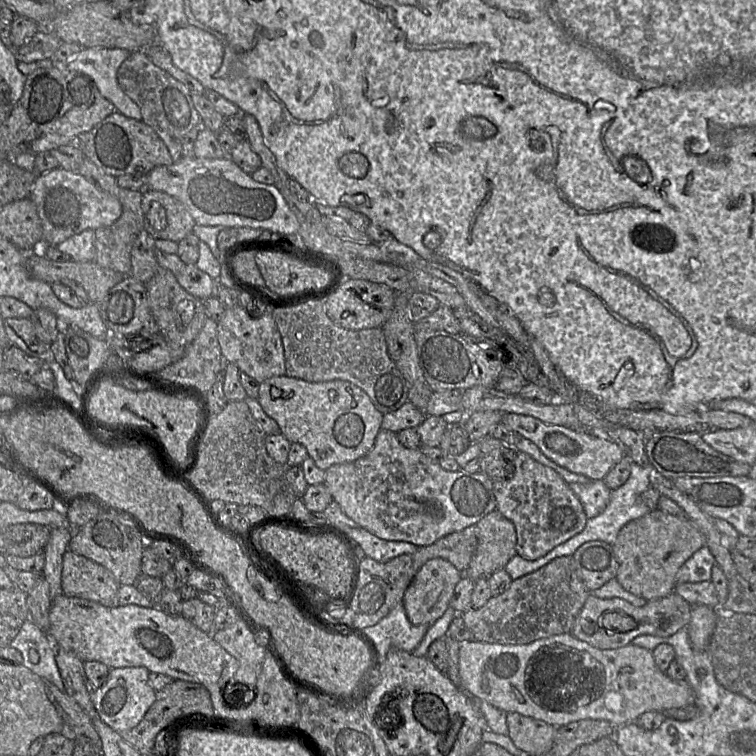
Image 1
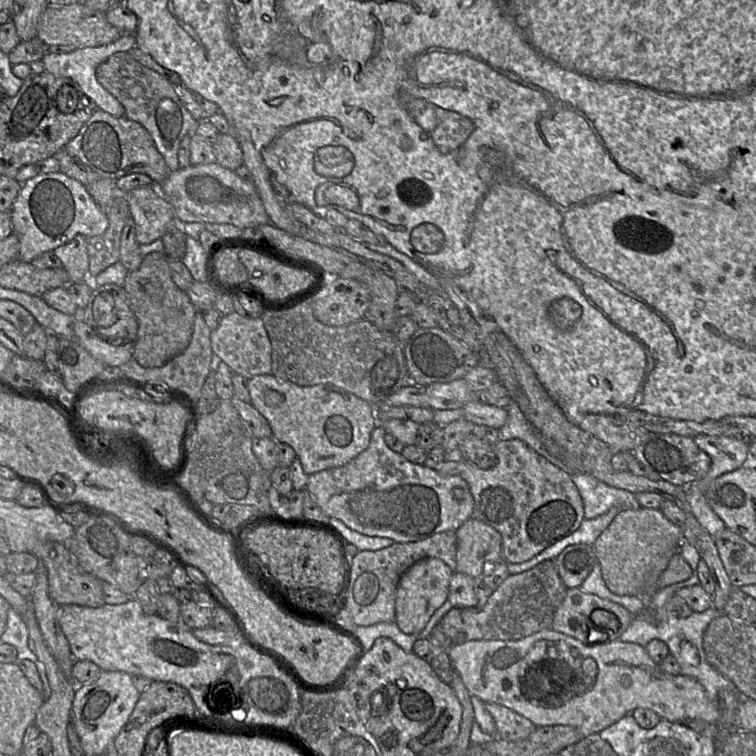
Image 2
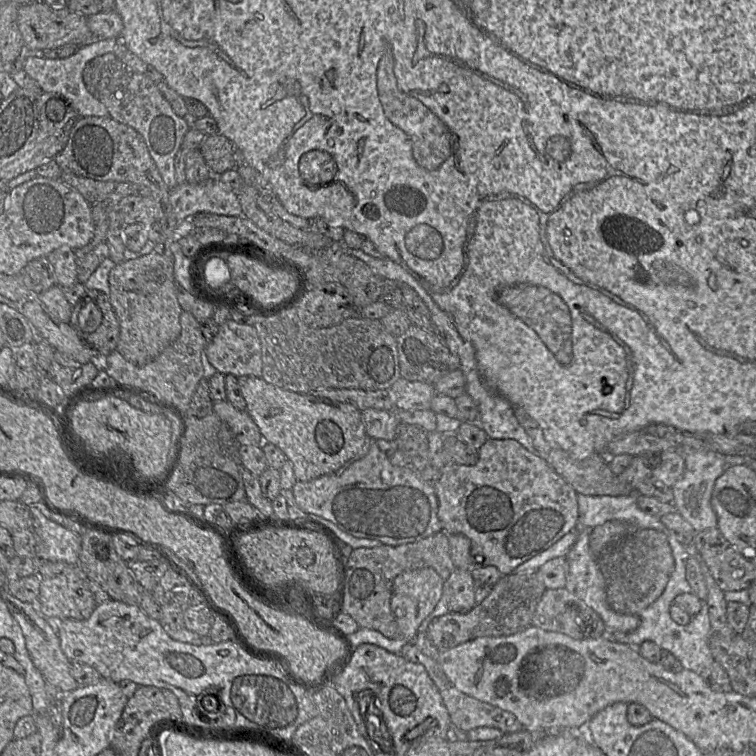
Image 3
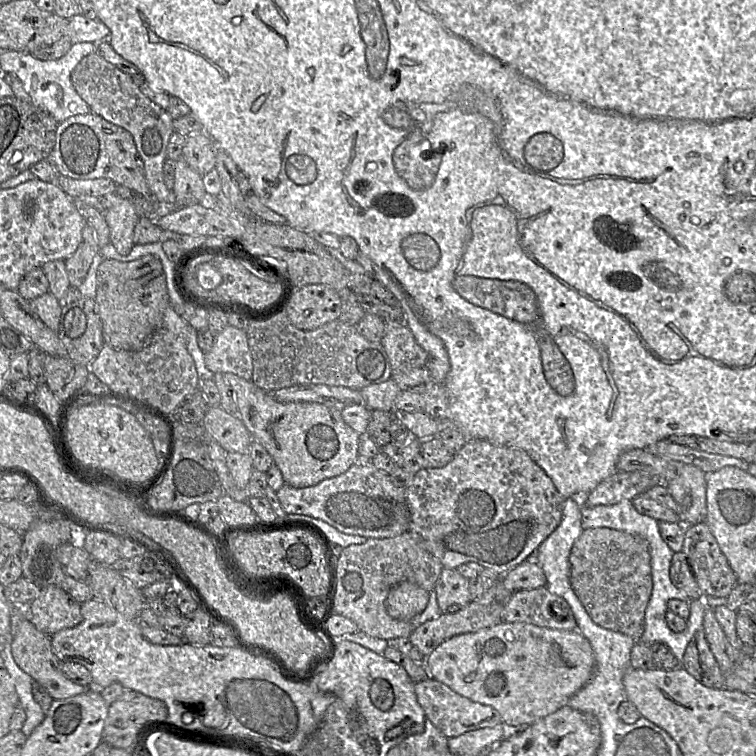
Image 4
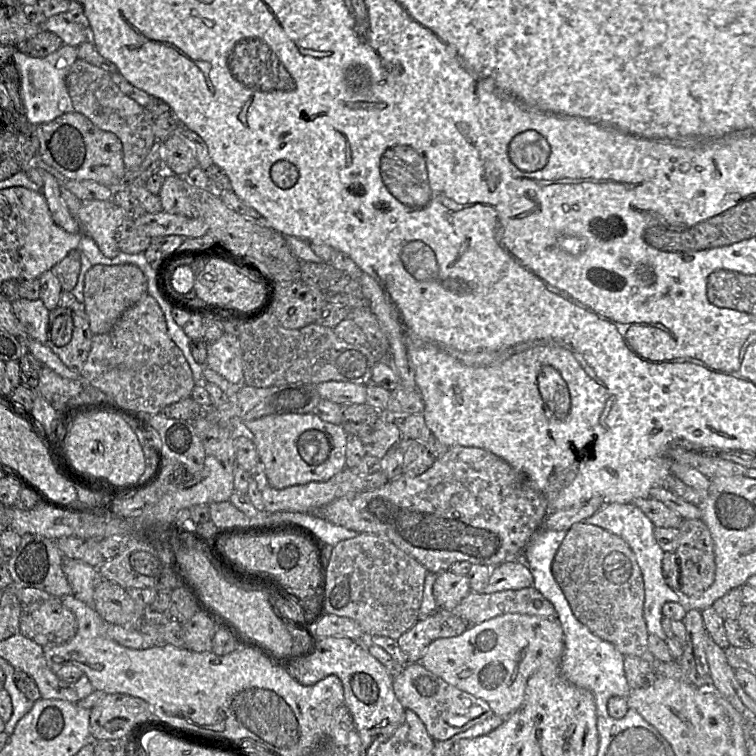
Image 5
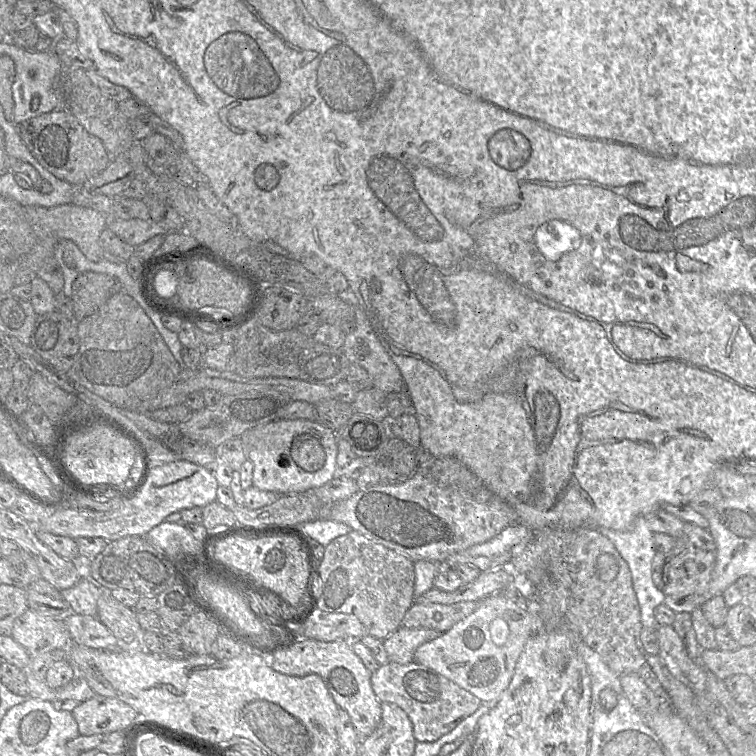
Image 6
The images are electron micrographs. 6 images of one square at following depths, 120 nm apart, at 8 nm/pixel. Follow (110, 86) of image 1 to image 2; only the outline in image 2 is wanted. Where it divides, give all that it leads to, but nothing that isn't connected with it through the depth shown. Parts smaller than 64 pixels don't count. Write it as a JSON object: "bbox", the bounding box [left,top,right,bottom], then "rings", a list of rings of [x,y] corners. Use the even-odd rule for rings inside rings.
{"bbox":[40,32,135,117],"rings":[[[134,32],[123,33],[119,39],[109,44],[77,48],[70,54],[54,55],[47,52],[42,58],[40,66],[55,76],[68,77],[77,82],[83,93],[95,104],[96,110],[102,110],[115,117],[124,117],[125,109],[123,105],[98,82],[96,68],[111,55],[118,52],[129,52],[135,46]]]}

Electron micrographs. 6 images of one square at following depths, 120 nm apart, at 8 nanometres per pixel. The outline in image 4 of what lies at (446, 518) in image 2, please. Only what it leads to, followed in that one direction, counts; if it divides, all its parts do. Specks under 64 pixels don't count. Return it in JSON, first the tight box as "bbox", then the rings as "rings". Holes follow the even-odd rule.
{"bbox":[276,456,410,538],"rings":[[[358,456],[344,473],[313,486],[296,488],[284,483],[276,495],[287,514],[321,519],[346,534],[390,538],[410,530],[405,486],[387,472],[377,469],[369,458]]]}

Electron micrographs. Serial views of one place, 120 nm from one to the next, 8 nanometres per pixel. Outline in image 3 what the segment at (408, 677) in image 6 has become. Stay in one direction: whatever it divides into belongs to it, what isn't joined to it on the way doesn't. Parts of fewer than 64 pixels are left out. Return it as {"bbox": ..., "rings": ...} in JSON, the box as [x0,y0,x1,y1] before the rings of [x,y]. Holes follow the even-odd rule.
{"bbox":[440,686,524,734],"rings":[[[454,686],[440,690],[443,703],[449,713],[452,726],[468,732],[479,727],[493,727],[503,734],[524,729],[510,712],[479,701]]]}

